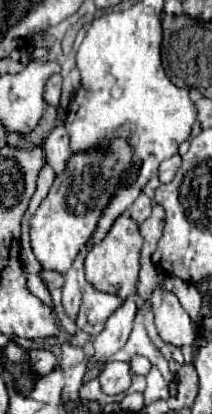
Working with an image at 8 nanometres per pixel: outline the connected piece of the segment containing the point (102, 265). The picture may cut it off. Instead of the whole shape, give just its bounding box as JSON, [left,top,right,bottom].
[85,214,143,300]

